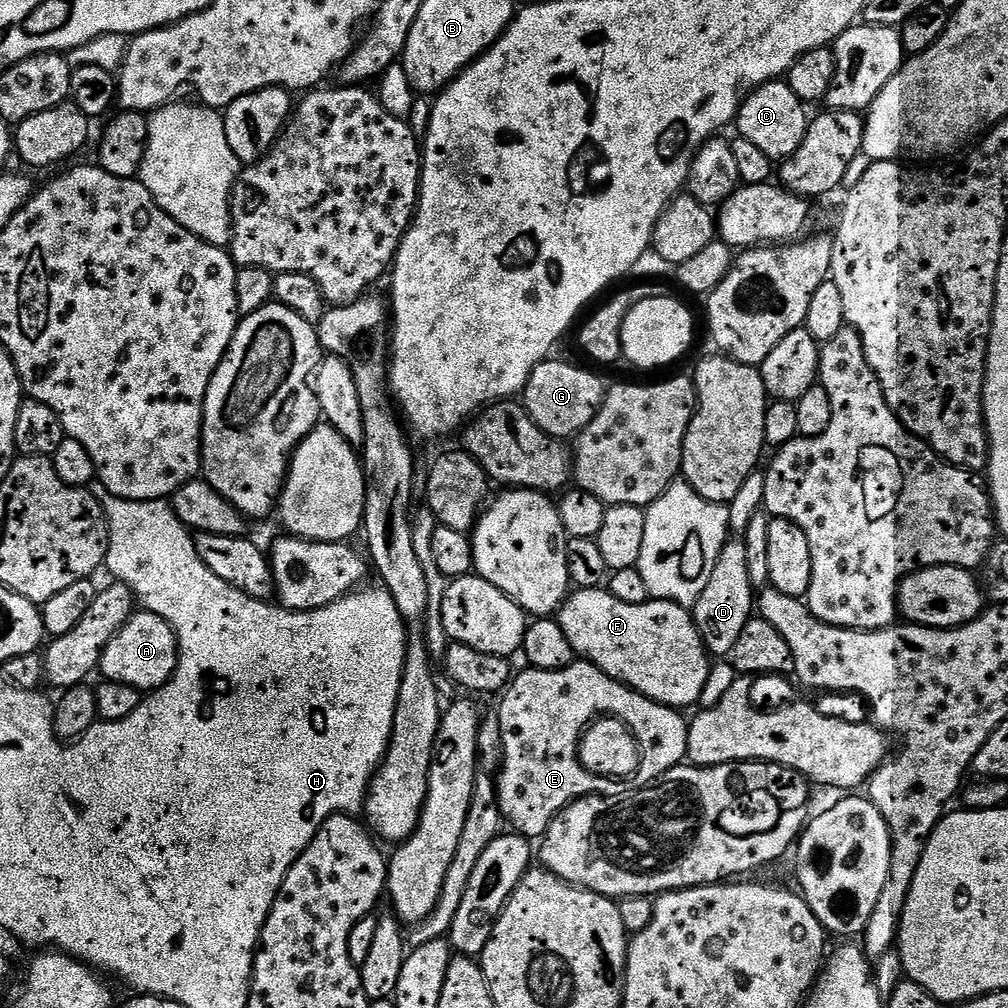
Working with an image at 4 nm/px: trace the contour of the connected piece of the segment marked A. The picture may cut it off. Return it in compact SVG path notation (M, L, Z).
M147 610L137 611L100 655L99 675L104 680L122 682L141 690L155 690L168 683L176 674L176 660L180 656L180 645L174 630L161 616Z

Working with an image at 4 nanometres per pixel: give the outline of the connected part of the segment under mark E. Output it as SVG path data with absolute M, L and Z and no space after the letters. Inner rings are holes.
M574 662L562 670L538 670L525 667L525 672L515 677L503 693L504 701L500 704L498 715L502 722L502 746L504 747L504 763L500 765L498 779L495 781L496 801L500 805L500 814L505 821L513 824L515 831L529 838L543 838L552 825L552 819L563 808L580 800L583 796L627 796L630 786L622 786L622 790L614 788L612 782L596 780L586 776L584 770L576 762L576 738L578 732L590 734L602 722L620 724L626 734L638 734L644 750L644 768L640 780L634 784L634 792L641 788L655 785L671 768L681 767L688 754L689 721L683 720L681 713L665 704L654 702L625 684L619 684L610 678L598 666L587 662Z

